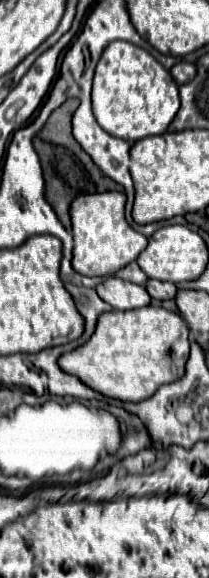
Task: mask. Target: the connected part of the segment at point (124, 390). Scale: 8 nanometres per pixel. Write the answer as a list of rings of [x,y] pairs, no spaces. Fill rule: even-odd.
[[[143,306],[127,312],[111,310],[99,316],[95,334],[75,350],[59,356],[67,374],[75,374],[91,390],[121,402],[151,398],[159,386],[179,380],[189,358],[189,328],[175,312]]]

